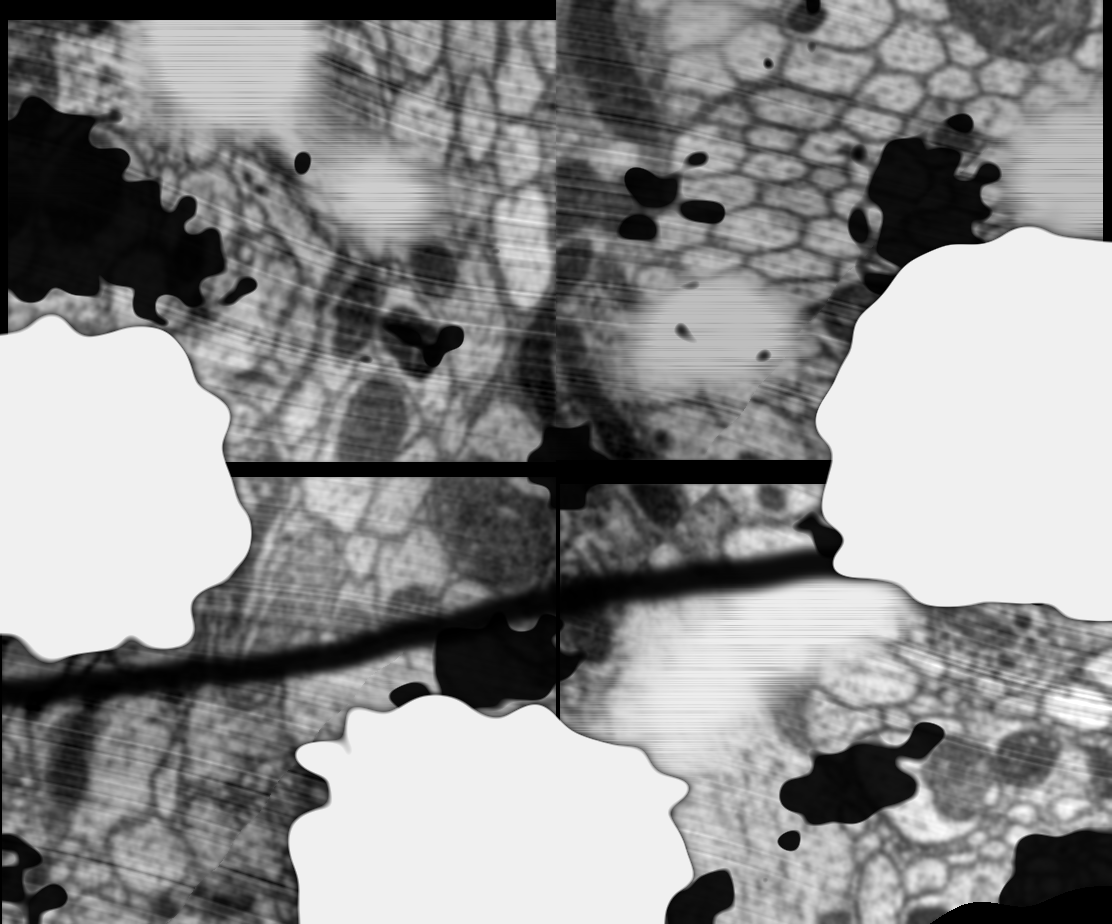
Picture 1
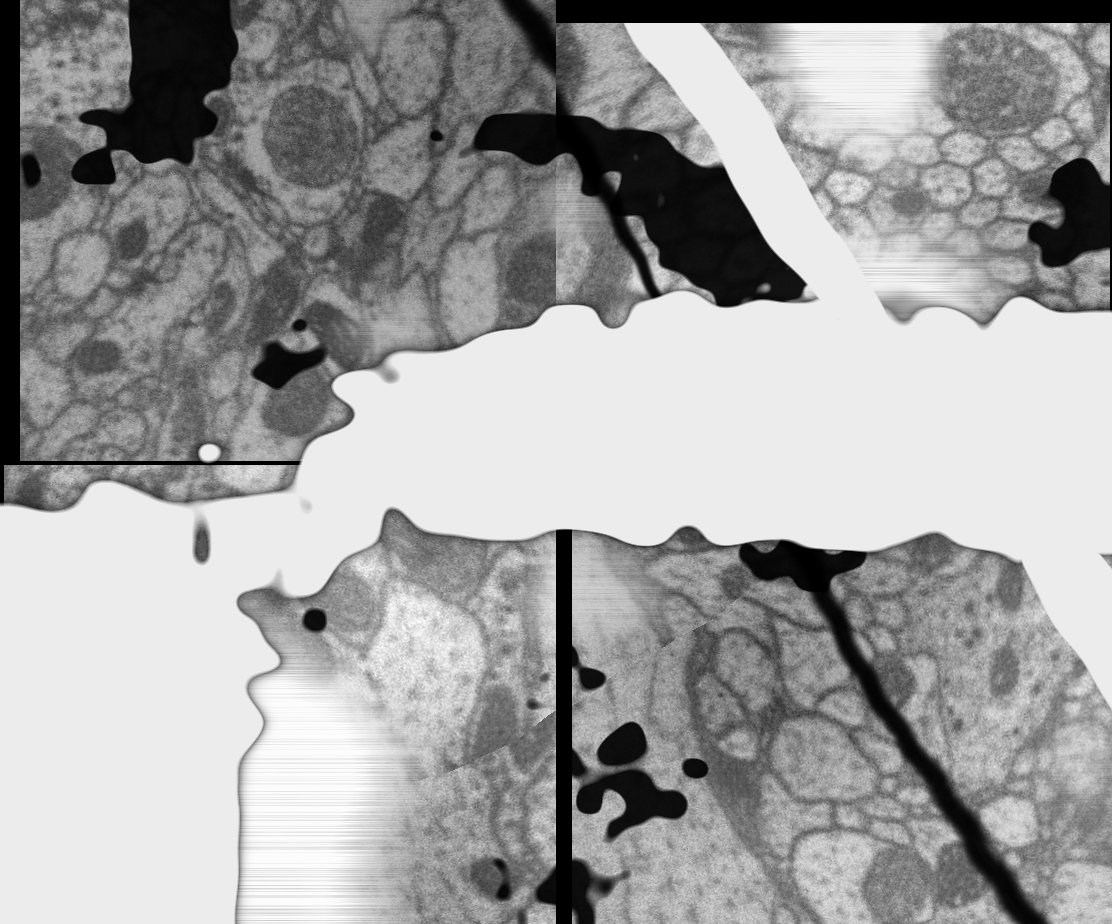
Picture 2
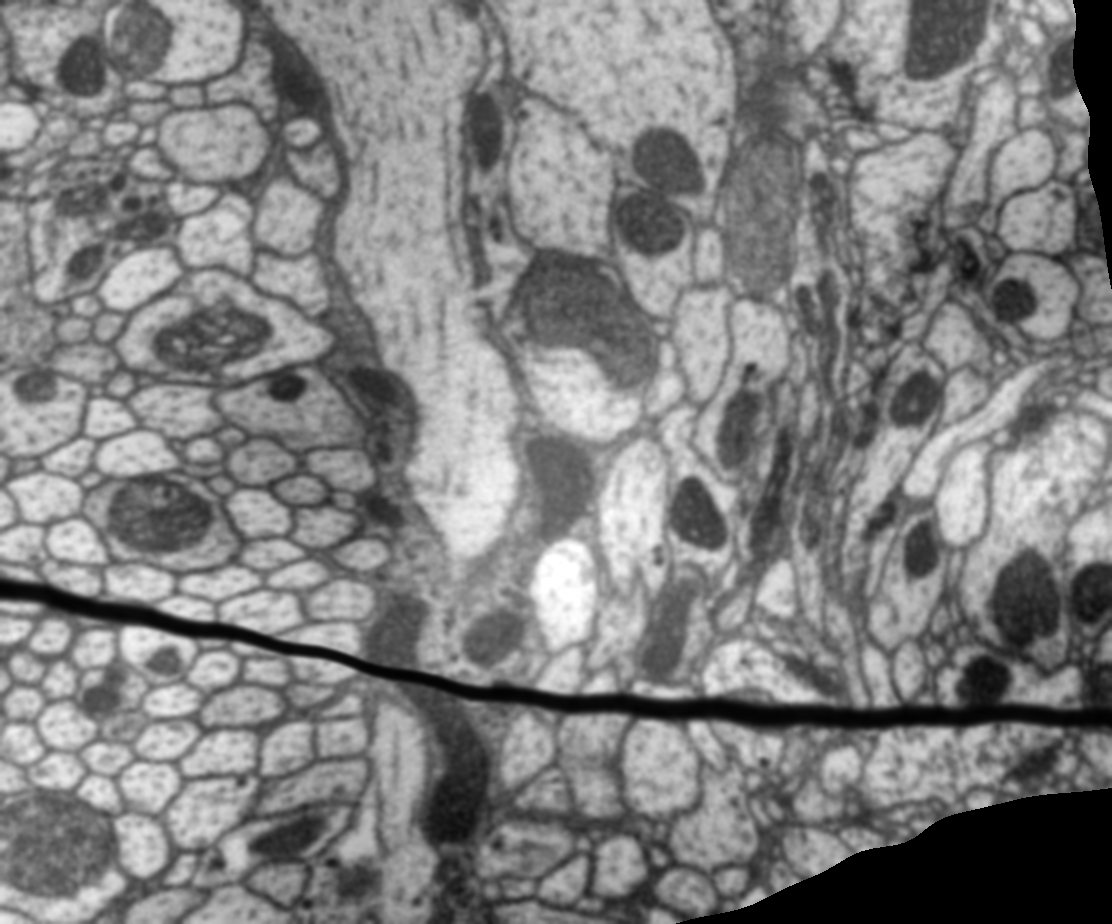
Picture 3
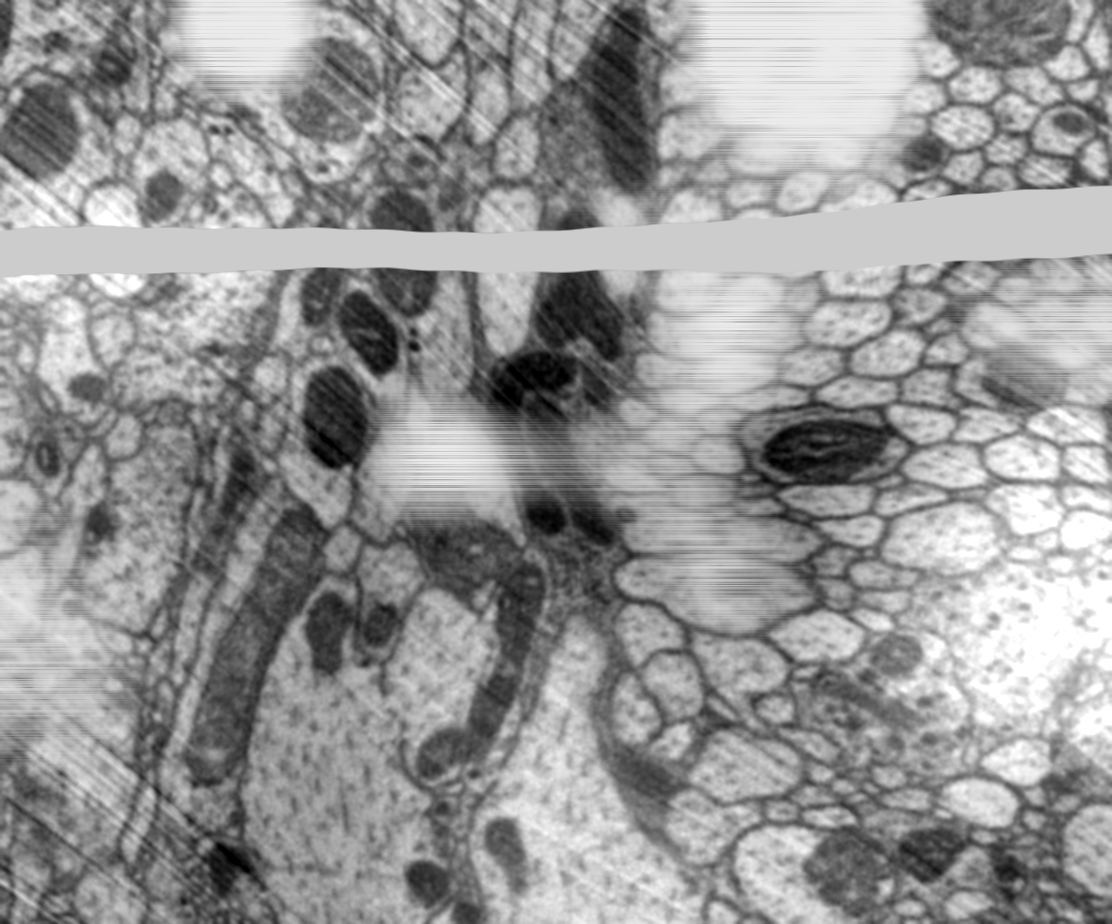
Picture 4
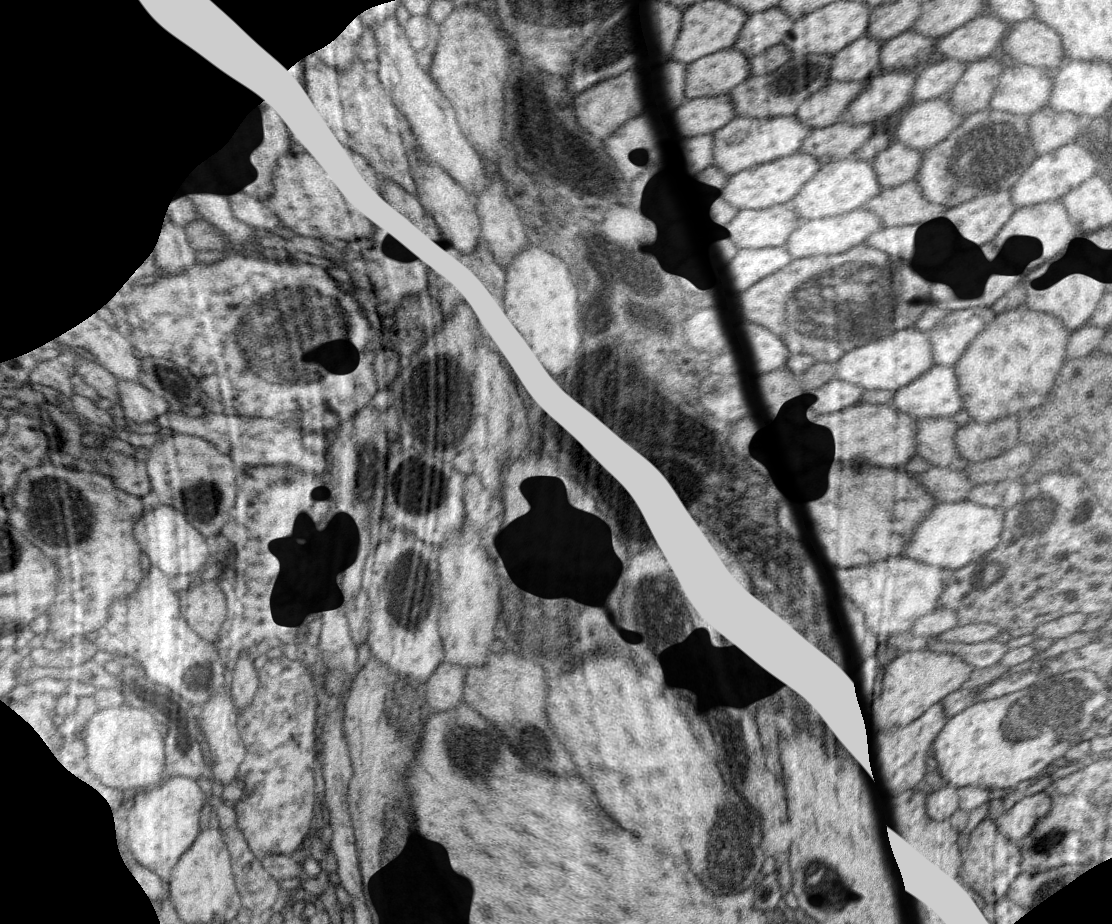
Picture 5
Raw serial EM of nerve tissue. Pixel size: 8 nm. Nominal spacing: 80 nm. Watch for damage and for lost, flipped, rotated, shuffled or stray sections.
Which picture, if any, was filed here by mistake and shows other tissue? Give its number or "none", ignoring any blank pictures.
none

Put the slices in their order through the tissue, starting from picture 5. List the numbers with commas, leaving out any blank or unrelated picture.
5, 4, 1, 2, 3

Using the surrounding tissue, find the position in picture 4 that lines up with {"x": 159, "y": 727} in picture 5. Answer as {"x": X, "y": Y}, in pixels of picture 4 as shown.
{"x": 27, "y": 414}

